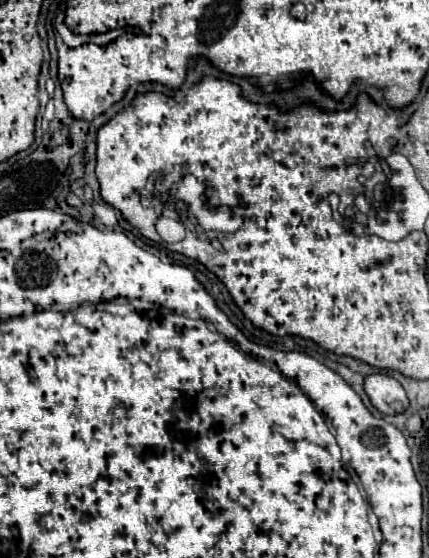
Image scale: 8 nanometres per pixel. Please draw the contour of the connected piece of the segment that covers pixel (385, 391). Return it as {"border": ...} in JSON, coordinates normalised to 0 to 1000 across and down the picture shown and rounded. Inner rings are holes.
{"border":[[[862,670],[848,681],[848,703],[858,706],[867,728],[890,742],[918,742],[914,724],[932,720],[937,731],[951,731],[951,713],[928,681],[904,670]]]}

